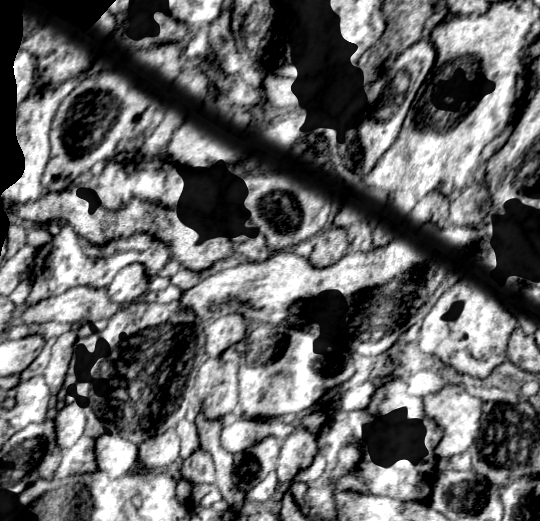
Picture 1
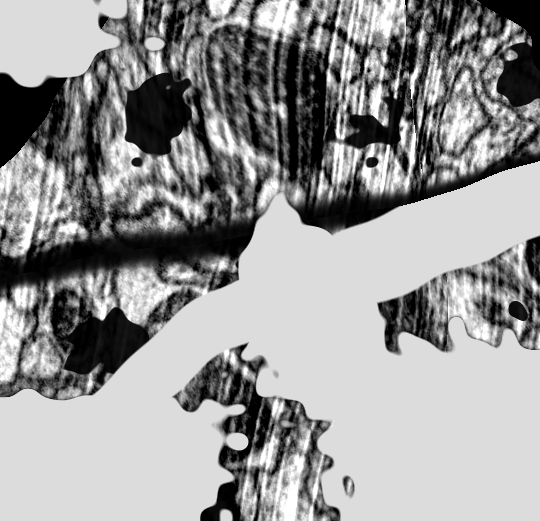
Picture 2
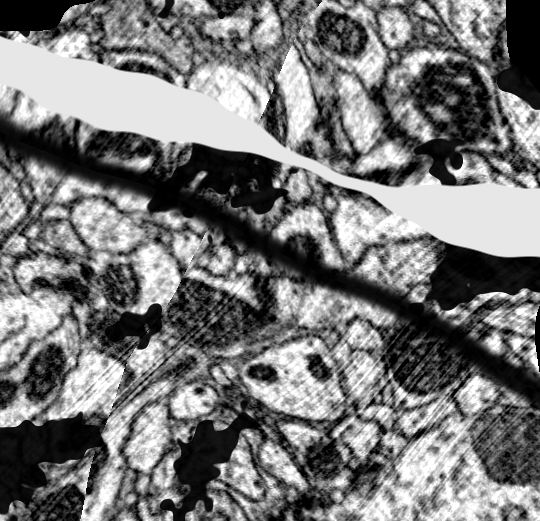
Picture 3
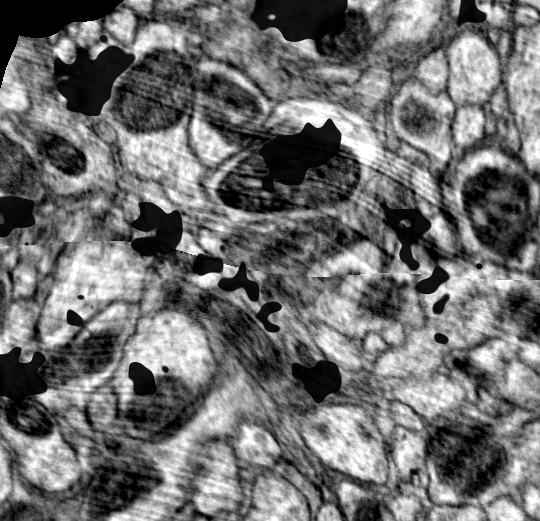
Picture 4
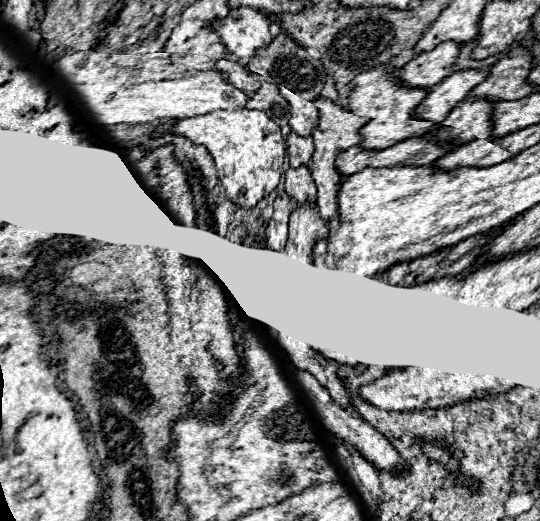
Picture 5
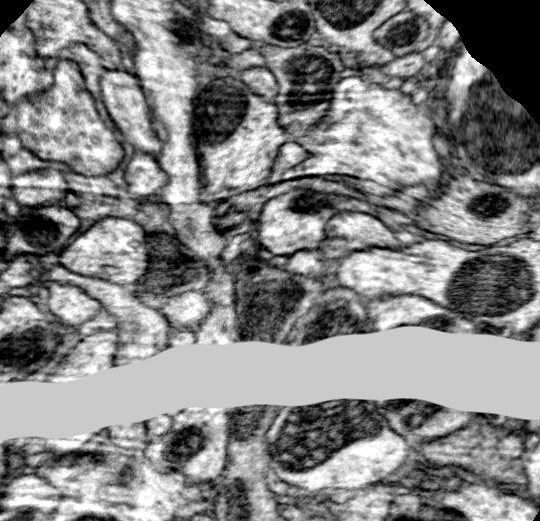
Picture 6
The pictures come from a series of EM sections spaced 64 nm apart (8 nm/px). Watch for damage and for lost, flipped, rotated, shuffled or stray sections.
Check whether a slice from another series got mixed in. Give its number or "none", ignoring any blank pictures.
5

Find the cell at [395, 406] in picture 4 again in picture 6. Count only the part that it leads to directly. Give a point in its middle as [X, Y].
[103, 322]

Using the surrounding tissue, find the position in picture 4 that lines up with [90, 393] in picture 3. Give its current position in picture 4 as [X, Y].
[156, 356]

